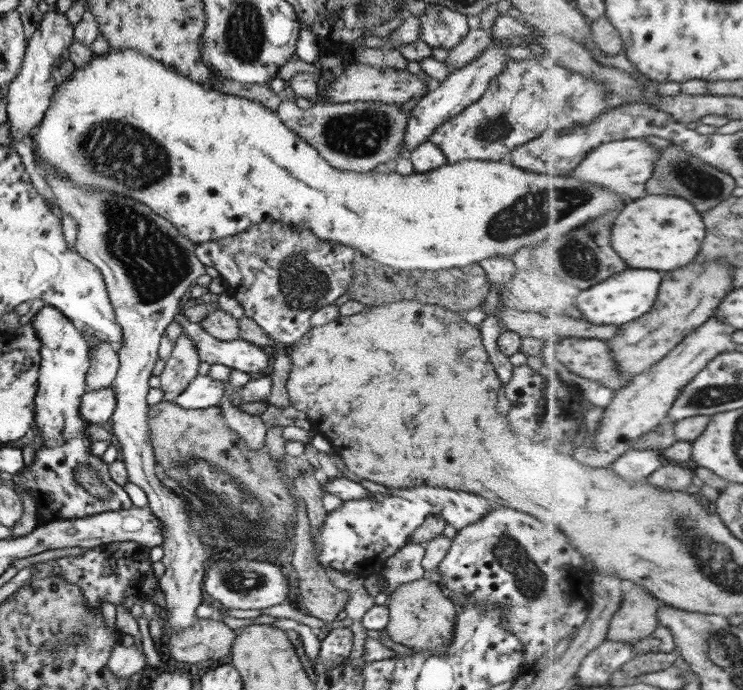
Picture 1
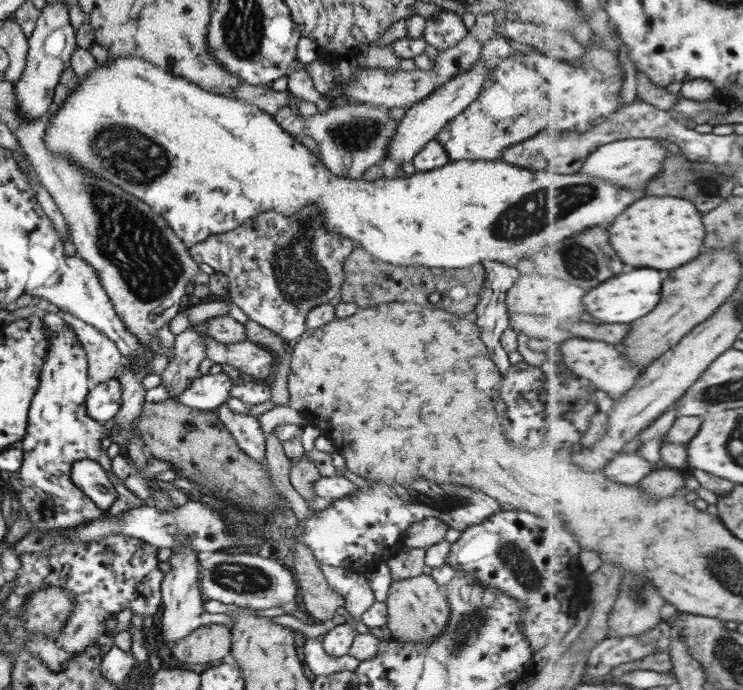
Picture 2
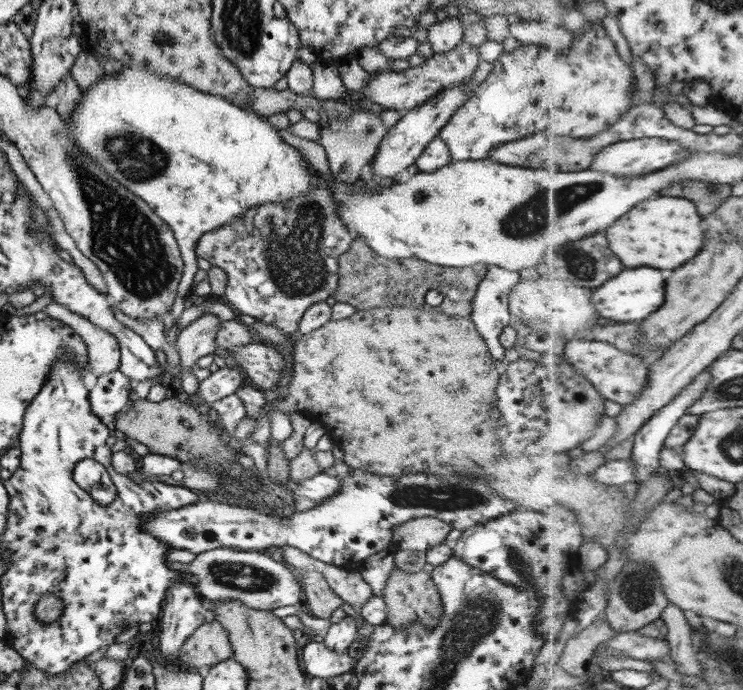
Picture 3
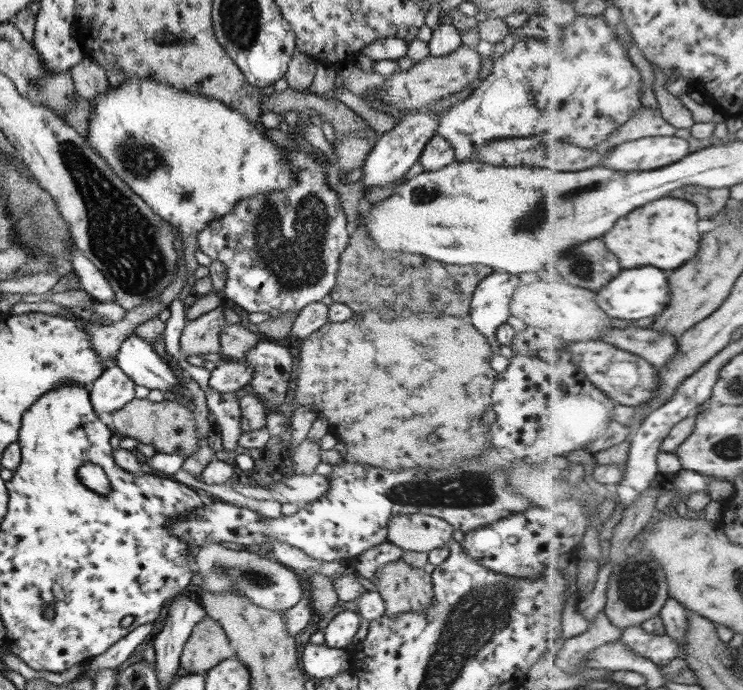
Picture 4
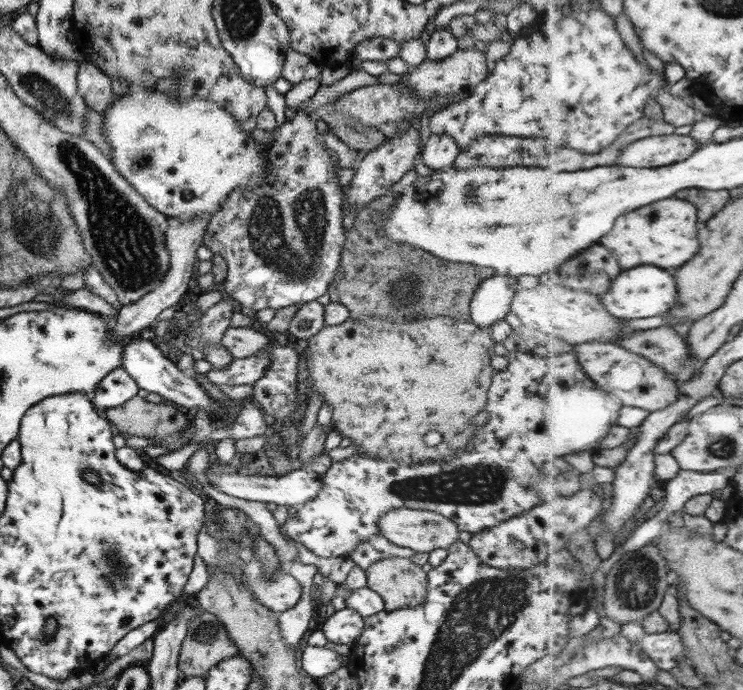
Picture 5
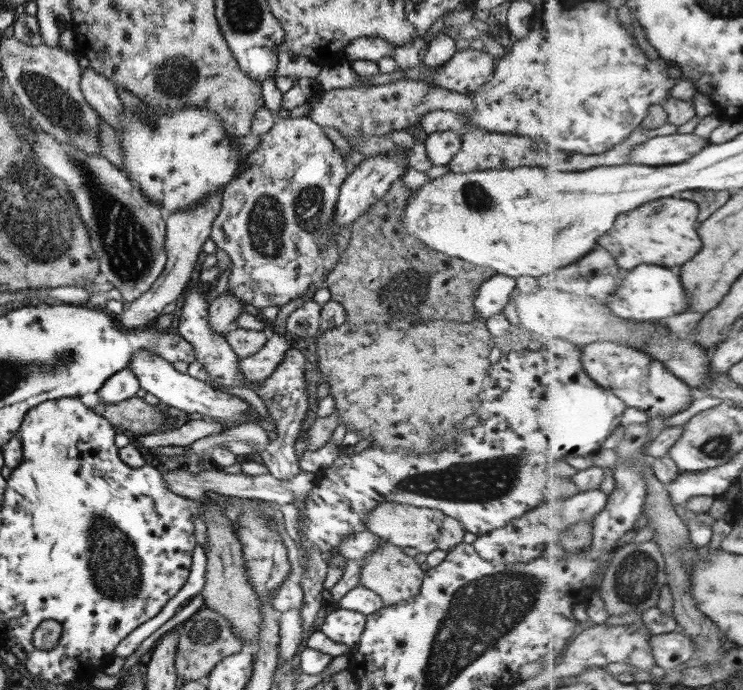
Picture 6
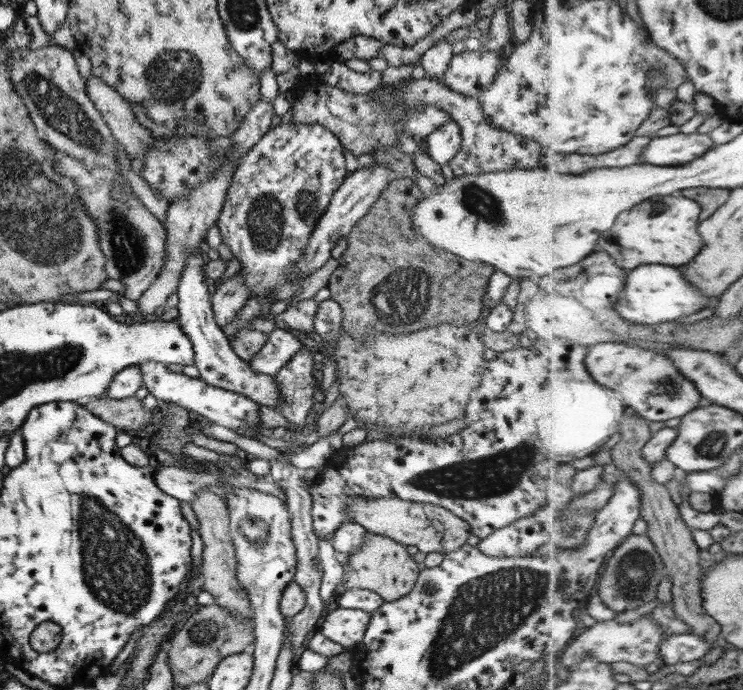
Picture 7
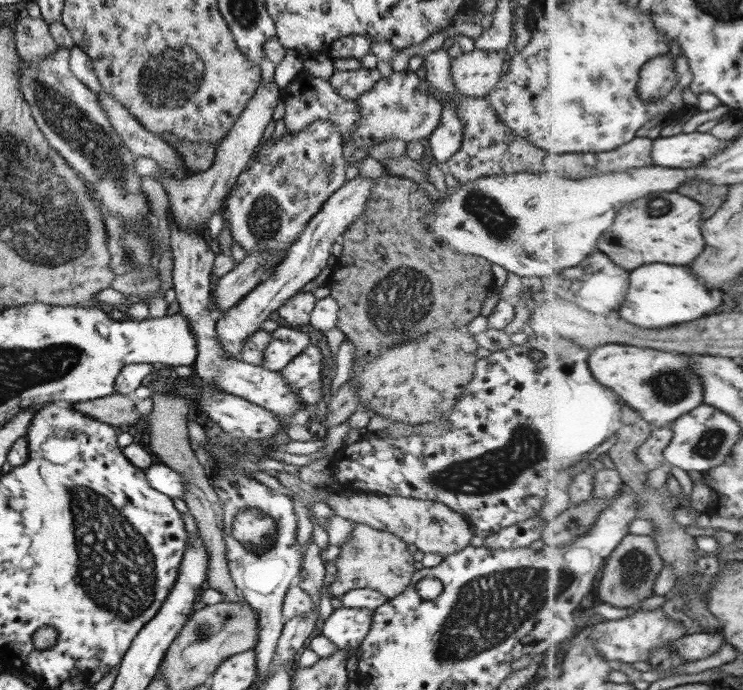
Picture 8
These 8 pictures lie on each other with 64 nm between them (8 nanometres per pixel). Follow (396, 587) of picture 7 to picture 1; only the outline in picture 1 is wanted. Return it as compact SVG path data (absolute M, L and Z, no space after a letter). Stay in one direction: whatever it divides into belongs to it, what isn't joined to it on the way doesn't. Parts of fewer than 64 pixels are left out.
M434 578L420 579L397 585L391 592L386 608L388 623L385 632L393 642L403 644L413 651L431 652L438 655L448 651L453 629L456 607L442 594Z

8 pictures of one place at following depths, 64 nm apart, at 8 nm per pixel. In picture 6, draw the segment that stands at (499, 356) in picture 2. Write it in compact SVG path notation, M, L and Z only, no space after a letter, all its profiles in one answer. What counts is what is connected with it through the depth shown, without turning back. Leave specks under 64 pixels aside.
M497 273L484 280L475 294L475 319L487 322L491 316L503 314L507 297L511 295L513 288L523 285L521 281Z

